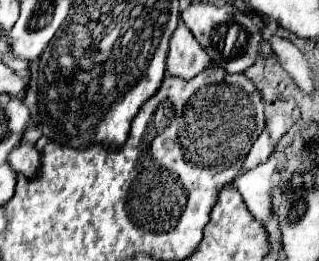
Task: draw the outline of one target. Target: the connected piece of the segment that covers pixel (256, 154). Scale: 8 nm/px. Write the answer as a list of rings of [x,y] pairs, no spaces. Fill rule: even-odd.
[[[263,130],[263,132],[261,132],[261,136],[259,136],[259,138],[255,140],[255,144],[251,146],[251,152],[249,152],[249,154],[247,154],[247,158],[245,158],[243,168],[245,168],[245,170],[255,168],[257,164],[265,162],[265,160],[271,156],[271,152],[273,152],[271,136],[269,136],[269,132],[267,132],[267,130]]]

